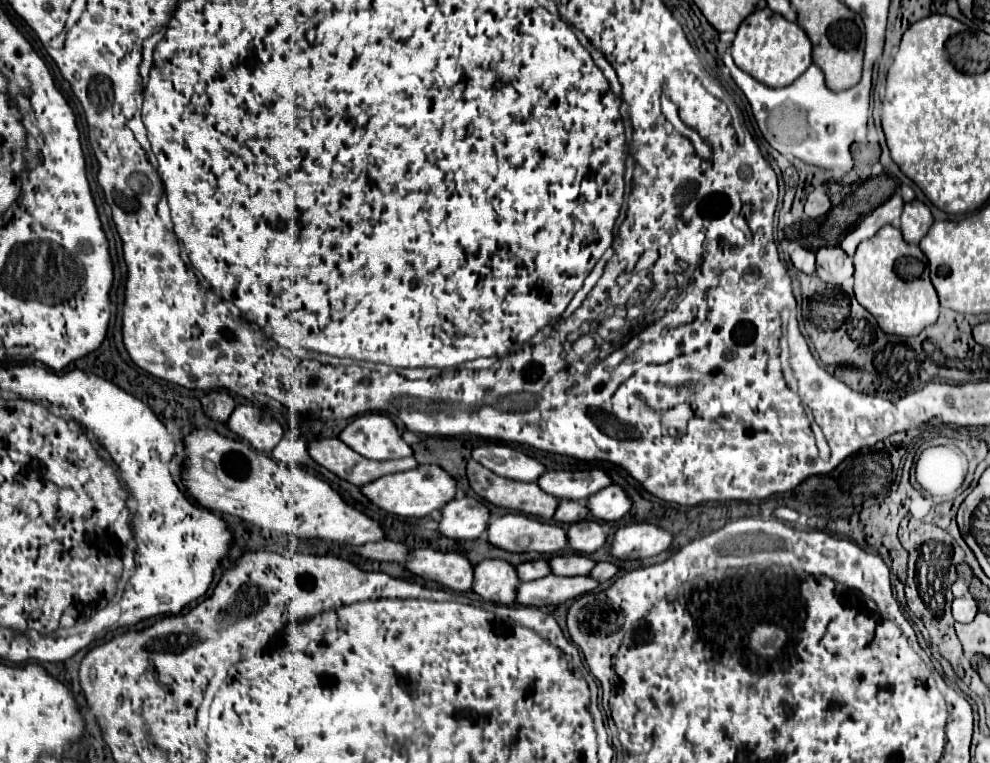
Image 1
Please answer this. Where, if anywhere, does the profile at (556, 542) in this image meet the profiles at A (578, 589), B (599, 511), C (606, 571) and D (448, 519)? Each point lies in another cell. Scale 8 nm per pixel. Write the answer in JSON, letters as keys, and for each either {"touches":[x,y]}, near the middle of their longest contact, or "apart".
{"A":"apart","B":"apart","C":"apart","D":{"touches":[488,525]}}

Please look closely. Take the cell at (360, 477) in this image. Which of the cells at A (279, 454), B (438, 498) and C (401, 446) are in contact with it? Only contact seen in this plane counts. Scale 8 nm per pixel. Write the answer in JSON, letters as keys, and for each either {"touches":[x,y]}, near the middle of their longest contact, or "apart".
{"A":{"touches":[308,452]},"B":{"touches":[388,474]},"C":{"touches":[369,457]}}

